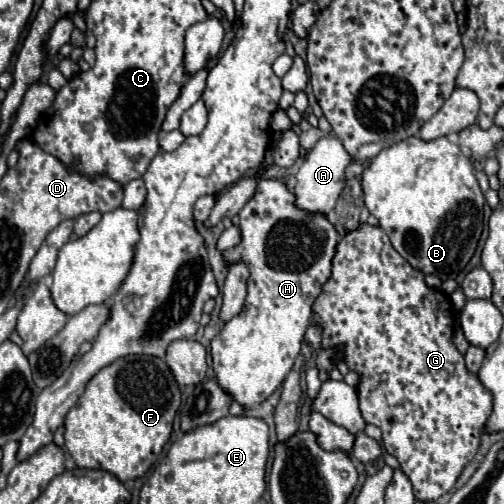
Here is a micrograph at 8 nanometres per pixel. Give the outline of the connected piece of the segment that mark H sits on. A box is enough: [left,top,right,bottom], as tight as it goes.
[212,178,338,408]

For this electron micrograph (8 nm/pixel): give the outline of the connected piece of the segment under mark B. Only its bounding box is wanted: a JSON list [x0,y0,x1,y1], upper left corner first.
[362,136,484,280]

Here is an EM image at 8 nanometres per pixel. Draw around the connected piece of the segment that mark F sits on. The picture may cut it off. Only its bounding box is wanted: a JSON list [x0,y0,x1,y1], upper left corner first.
[66,356,180,482]

